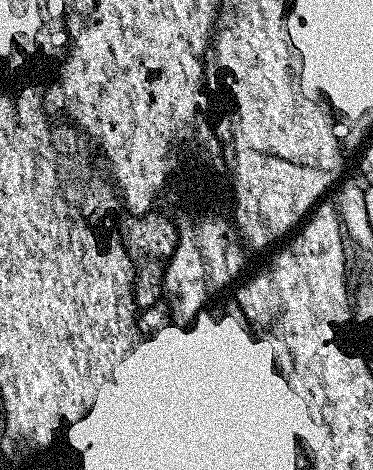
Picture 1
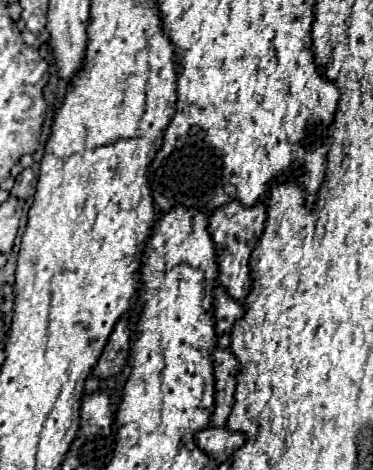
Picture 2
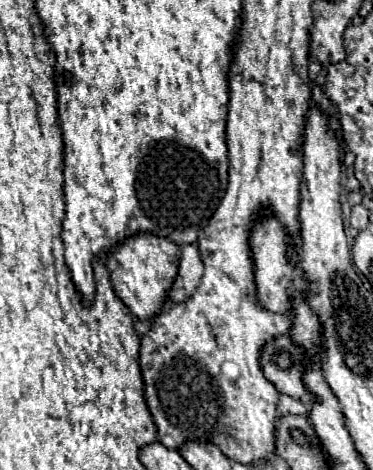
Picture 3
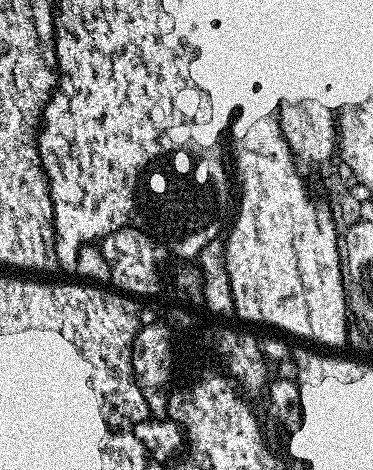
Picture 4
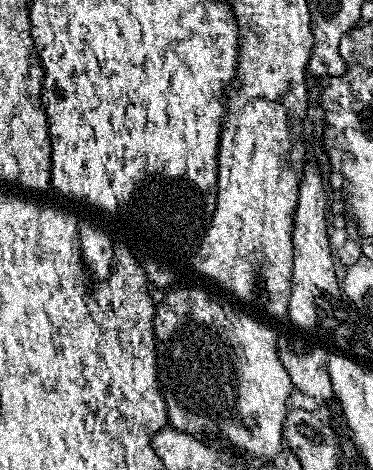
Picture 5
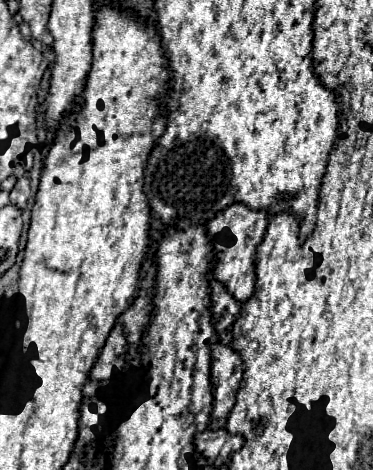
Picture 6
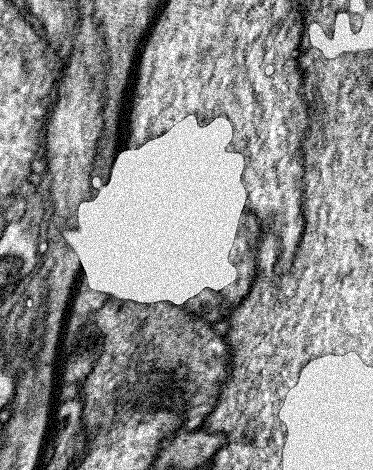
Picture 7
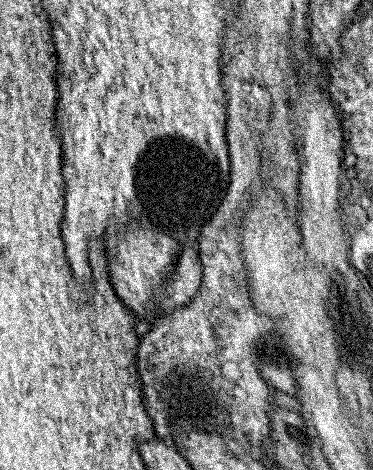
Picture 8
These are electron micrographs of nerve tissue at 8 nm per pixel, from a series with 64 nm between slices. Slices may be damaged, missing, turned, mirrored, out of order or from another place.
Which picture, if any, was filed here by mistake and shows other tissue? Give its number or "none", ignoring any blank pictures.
none

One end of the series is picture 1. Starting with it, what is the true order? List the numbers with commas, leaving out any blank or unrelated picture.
1, 2, 6, 4, 7, 8, 3, 5

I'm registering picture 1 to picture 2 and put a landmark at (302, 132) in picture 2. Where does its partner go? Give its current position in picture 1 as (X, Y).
(81, 143)

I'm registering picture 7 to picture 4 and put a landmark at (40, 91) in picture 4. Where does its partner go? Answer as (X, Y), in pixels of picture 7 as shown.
(315, 72)

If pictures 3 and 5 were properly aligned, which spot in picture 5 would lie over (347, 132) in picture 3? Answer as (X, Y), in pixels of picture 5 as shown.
(339, 150)

